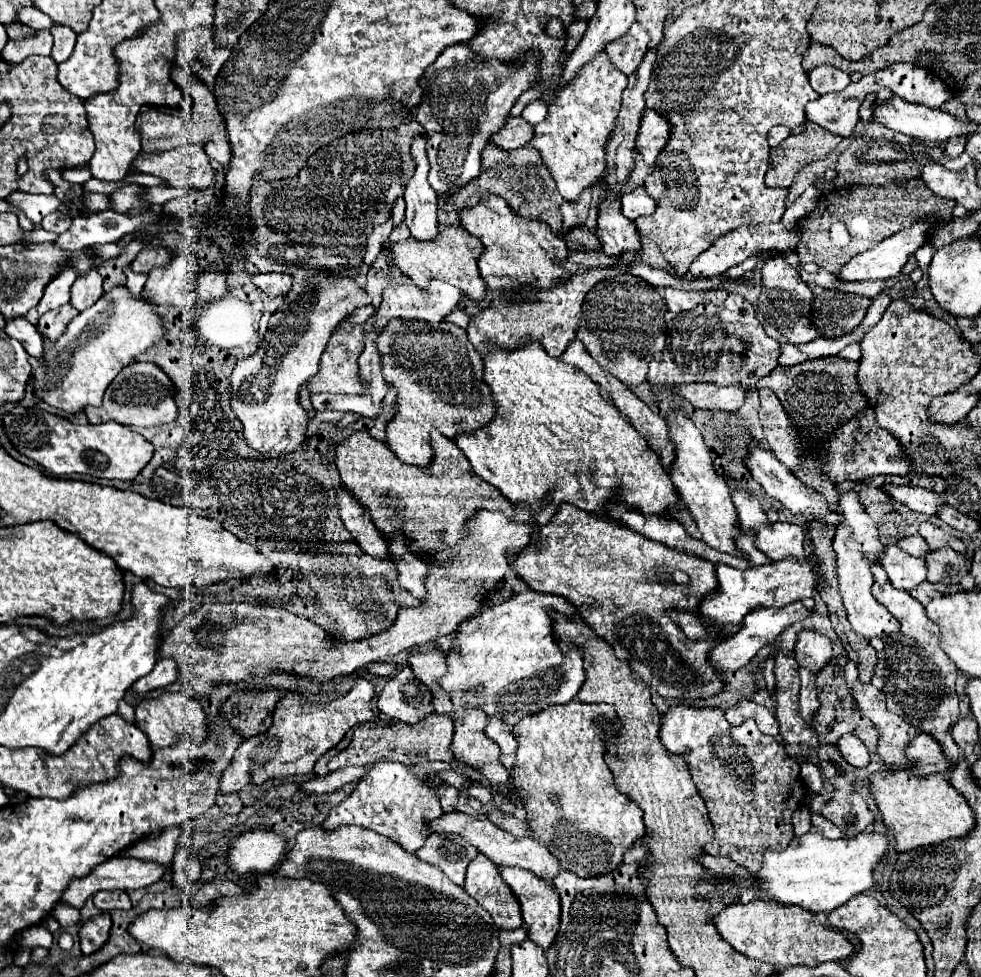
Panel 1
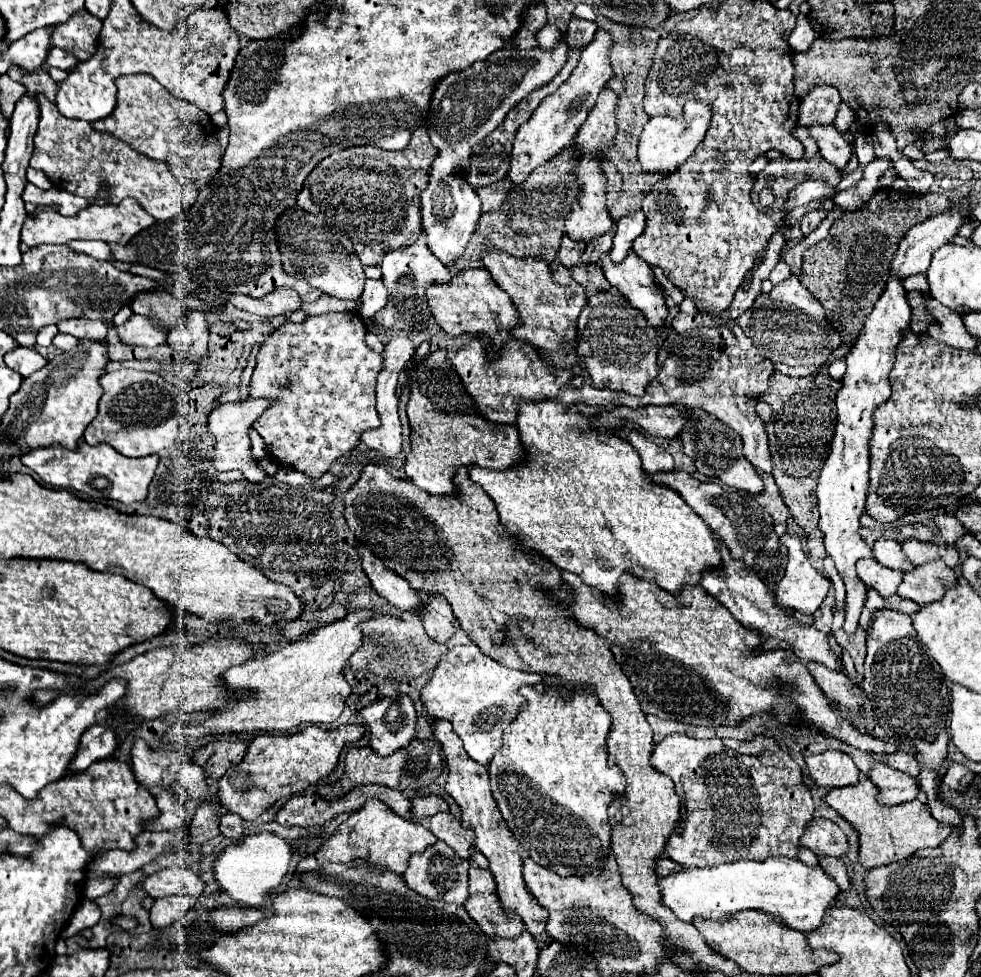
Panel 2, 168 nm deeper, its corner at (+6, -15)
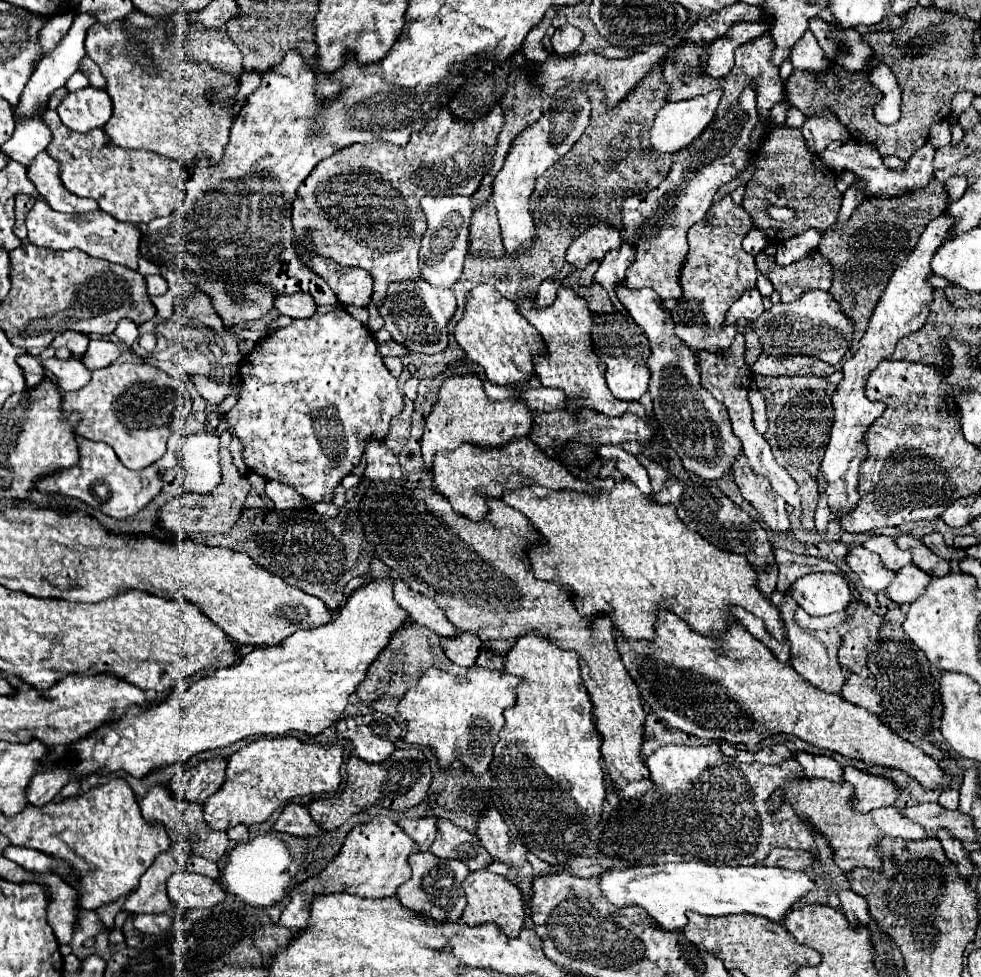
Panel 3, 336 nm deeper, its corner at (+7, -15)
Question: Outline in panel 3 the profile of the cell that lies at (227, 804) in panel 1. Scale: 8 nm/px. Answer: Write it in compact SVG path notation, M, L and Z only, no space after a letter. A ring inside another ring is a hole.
M235 826L235 828L229 828L227 830L227 836L233 840L233 842L247 842L251 838L251 830L247 826Z

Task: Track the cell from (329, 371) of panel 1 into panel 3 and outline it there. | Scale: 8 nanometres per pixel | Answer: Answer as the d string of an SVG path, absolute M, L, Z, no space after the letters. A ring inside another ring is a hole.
M335 308L327 314L317 314L313 318L305 318L305 320L293 320L287 328L281 328L277 332L273 332L271 336L259 340L255 344L255 348L245 354L239 362L239 380L241 380L241 390L239 390L239 398L237 398L237 404L225 414L225 420L229 424L227 432L231 436L235 436L241 444L243 444L243 462L245 466L259 474L263 480L277 480L281 484L287 484L291 488L295 488L307 506L301 506L303 510L311 508L309 504L317 504L317 502L331 502L335 498L335 488L341 484L341 480L351 474L351 470L361 462L361 456L365 452L365 444L369 438L375 438L375 440L387 440L387 434L389 434L389 422L391 418L395 418L397 414L403 412L405 408L405 396L401 394L399 386L397 386L397 378L391 376L391 372L385 368L381 356L377 356L377 344L373 340L373 334L367 330L365 324L357 322L347 310L341 310L341 308Z

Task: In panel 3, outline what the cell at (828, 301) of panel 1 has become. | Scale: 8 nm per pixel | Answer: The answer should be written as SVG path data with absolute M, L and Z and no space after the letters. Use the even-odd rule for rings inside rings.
M931 178L925 188L911 190L903 196L887 200L865 198L855 208L847 224L831 226L821 234L819 250L831 260L835 268L833 286L829 292L855 324L853 344L857 344L865 334L873 308L877 306L881 294L885 292L885 284L893 274L893 268L897 268L897 264L905 260L905 256L909 256L929 220L941 216L947 206L949 204L943 182Z

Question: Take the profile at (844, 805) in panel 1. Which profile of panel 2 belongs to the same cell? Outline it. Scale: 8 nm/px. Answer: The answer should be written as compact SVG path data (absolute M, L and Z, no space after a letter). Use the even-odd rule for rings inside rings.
M814 818L802 834L800 844L814 850L814 854L826 854L836 858L846 858L850 848L842 828L826 818Z

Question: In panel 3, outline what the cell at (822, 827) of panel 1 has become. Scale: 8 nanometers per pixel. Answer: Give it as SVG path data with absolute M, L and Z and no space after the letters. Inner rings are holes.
M839 892L839 900L851 926L869 926L871 916L869 916L865 898L861 898L855 892Z

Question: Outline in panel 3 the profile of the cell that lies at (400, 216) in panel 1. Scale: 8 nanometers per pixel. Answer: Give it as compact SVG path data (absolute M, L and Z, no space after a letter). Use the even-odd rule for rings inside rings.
M372 301L367 306L367 309L369 311L369 318L366 323L366 326L372 333L375 333L383 328L384 321L379 316L377 309L376 309L376 306Z

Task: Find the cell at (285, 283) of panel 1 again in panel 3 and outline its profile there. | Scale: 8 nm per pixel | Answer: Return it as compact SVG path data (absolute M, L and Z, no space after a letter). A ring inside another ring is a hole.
M297 292L297 294L281 294L277 296L277 304L275 304L275 310L279 310L281 314L285 316L291 316L291 318L311 318L317 310L311 294L307 292Z

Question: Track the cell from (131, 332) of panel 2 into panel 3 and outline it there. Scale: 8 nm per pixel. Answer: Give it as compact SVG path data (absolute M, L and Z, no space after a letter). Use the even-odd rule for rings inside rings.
M91 340L85 354L79 356L79 360L89 368L89 370L99 370L109 366L117 356L121 354L121 346L117 342L109 340Z

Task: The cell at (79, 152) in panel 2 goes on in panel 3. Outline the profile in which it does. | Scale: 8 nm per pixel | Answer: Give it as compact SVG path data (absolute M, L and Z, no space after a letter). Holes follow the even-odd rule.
M47 110L45 122L53 132L53 140L47 146L49 154L59 160L61 164L61 180L63 186L83 198L93 198L99 208L107 214L111 214L117 220L129 222L129 224L149 224L157 216L169 216L173 210L177 210L183 200L185 200L185 184L189 180L189 170L183 162L171 160L167 156L159 156L155 152L147 150L125 150L109 140L109 136L103 130L93 130L93 132L73 132L61 124L61 118L57 116L55 110Z

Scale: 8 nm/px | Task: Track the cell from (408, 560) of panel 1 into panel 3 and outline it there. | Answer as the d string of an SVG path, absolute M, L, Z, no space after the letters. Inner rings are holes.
M461 632L457 640L441 640L447 658L463 668L471 668L479 656L481 640L473 632Z

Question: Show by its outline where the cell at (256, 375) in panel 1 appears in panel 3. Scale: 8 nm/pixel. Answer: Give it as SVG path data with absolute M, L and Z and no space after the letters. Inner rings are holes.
M203 430L189 434L179 452L179 458L185 470L185 492L207 494L221 480L217 434L205 434Z

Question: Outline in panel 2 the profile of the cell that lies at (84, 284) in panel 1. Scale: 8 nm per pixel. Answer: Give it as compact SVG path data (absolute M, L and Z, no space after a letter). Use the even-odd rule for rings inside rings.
M70 318L58 322L60 332L68 332L76 338L90 338L90 340L104 340L106 338L106 324L102 320L88 320L88 318Z

